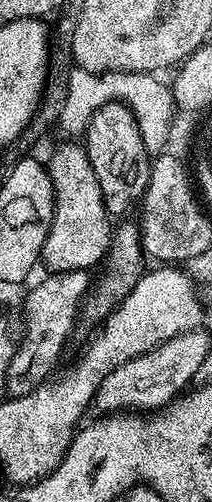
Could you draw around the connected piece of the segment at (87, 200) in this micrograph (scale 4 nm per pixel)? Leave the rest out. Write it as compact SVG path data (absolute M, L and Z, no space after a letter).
M68 141L53 153L46 166L54 189L54 213L44 242L43 266L48 266L52 273L88 271L107 256L114 230L113 220L102 201L102 189L98 189L98 177L94 177L94 165L90 165L88 152L79 142Z

